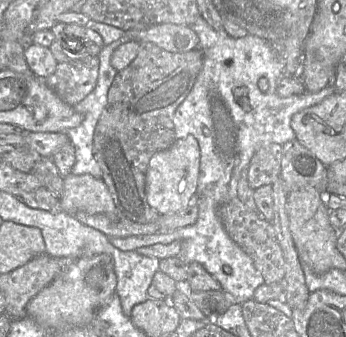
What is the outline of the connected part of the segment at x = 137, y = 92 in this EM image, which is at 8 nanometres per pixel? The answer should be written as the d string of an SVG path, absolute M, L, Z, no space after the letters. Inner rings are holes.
M142 42L136 58L126 68L117 72L108 90L106 106L94 130L93 155L102 170L101 179L113 198L117 214L134 223L153 223L161 216L147 202L146 171L151 157L169 148L176 140L174 113L192 90L202 65L203 53L198 48L173 53L153 43Z

